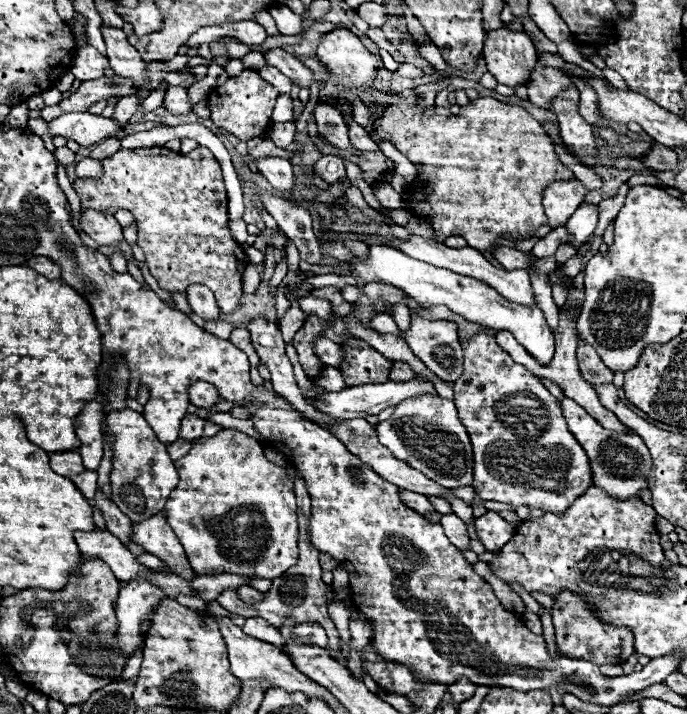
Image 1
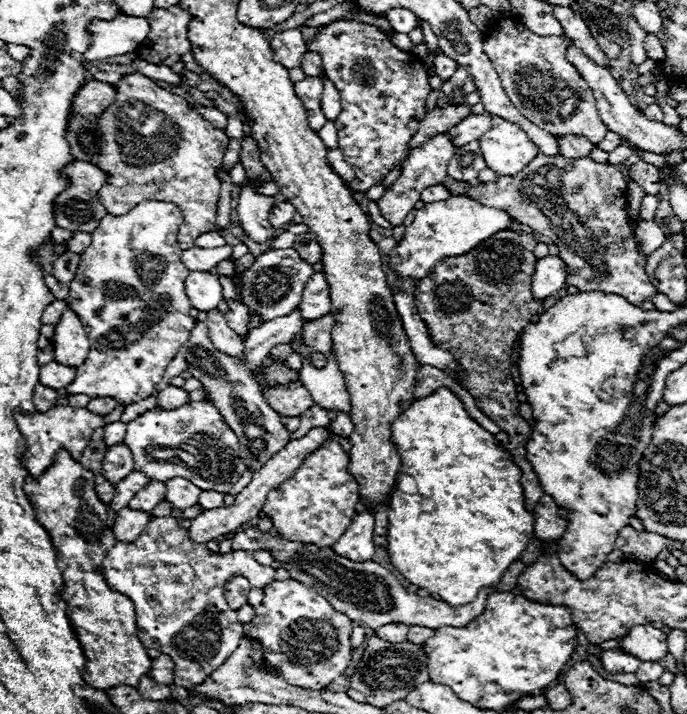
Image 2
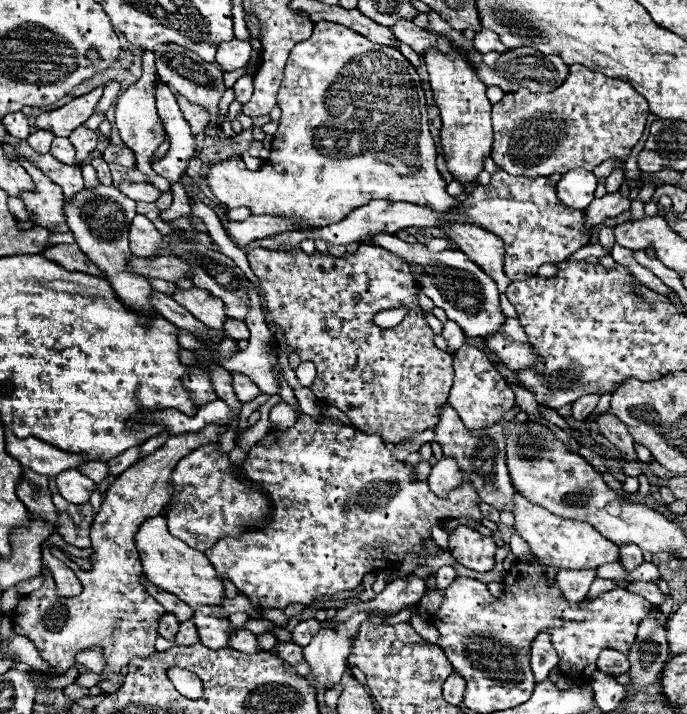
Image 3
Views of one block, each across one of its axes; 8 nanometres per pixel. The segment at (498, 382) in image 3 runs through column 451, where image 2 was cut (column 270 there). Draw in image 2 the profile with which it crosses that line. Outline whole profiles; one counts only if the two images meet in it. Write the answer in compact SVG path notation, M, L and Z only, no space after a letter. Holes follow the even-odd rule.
M262 374L258 376L262 388L264 388L264 396L268 400L268 404L280 414L280 416L300 416L304 410L308 410L314 400L310 396L310 392L298 382L286 386L286 388L276 388L276 390L268 390L264 386L264 378Z

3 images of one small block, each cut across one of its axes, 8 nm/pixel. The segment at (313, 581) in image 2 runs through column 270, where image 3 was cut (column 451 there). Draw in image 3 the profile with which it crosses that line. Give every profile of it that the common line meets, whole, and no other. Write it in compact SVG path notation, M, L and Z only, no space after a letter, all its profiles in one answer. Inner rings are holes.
M458 526L450 534L450 554L458 564L476 572L488 572L494 568L496 544L492 538L478 534L468 526Z

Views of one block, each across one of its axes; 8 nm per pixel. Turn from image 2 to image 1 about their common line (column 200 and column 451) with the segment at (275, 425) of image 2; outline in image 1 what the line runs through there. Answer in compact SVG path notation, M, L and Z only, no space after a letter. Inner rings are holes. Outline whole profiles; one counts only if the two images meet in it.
M416 312L412 314L412 324L404 332L406 344L412 348L412 352L442 380L456 382L462 374L462 348L458 342L458 326L448 320L424 320Z

